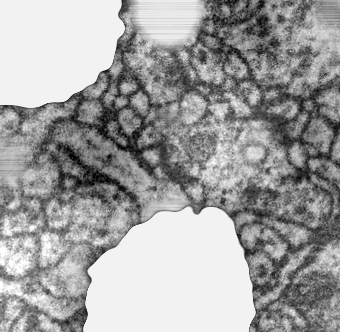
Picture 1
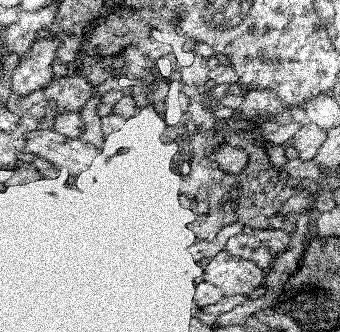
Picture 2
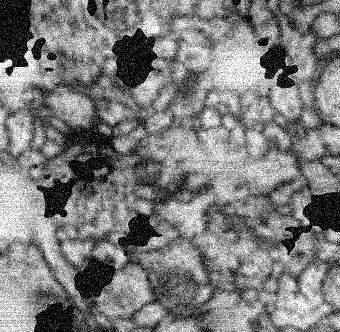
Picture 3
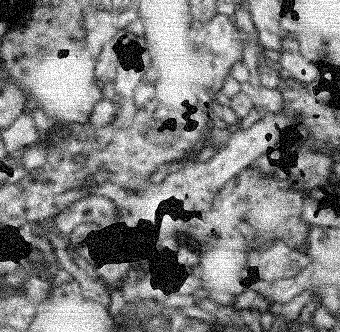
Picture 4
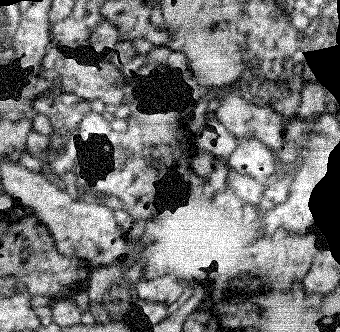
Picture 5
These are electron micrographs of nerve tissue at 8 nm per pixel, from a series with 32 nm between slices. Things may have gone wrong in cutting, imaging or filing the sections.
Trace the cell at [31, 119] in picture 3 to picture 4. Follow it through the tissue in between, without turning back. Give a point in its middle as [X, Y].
[21, 134]

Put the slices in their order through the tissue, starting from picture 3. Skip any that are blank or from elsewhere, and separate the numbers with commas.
3, 2, 1, 4, 5

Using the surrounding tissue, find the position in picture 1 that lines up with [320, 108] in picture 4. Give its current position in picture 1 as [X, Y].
[37, 117]

